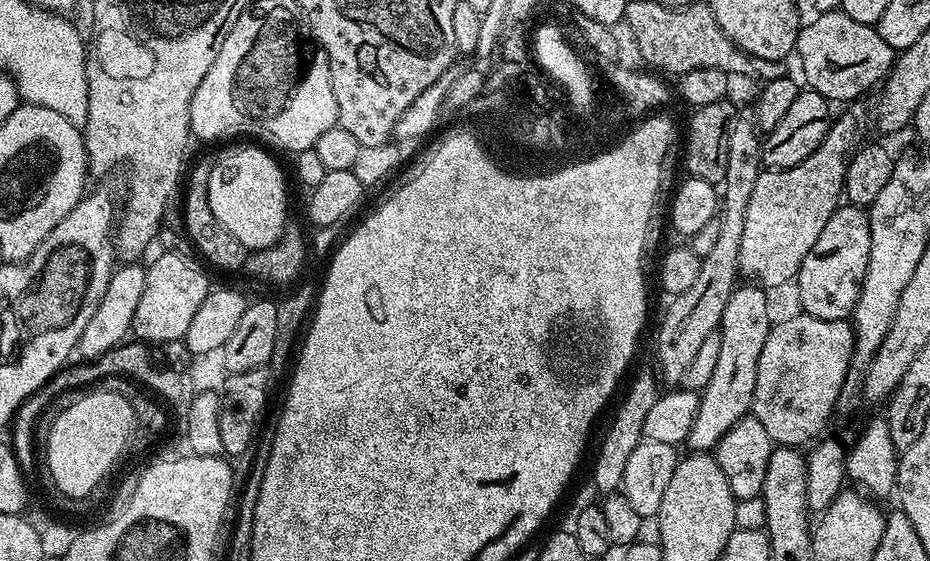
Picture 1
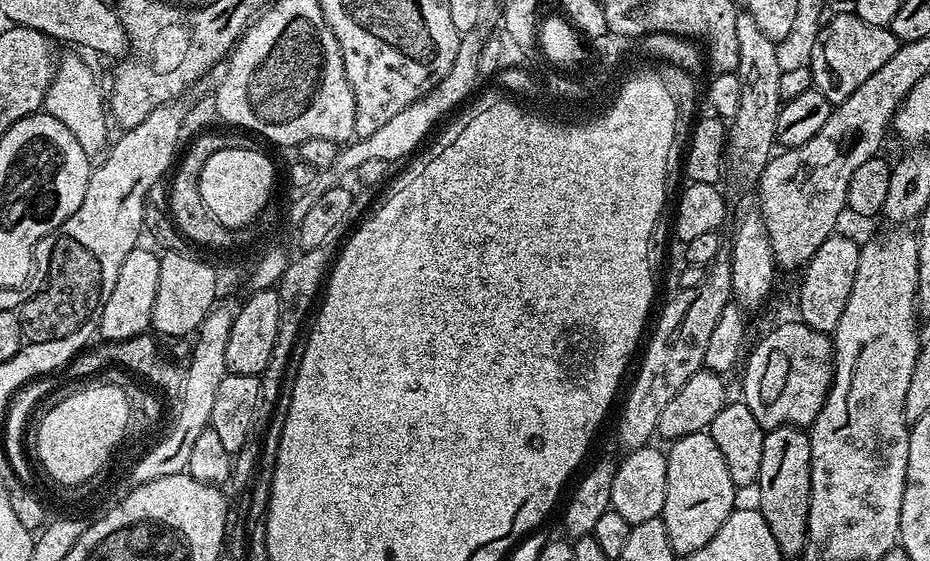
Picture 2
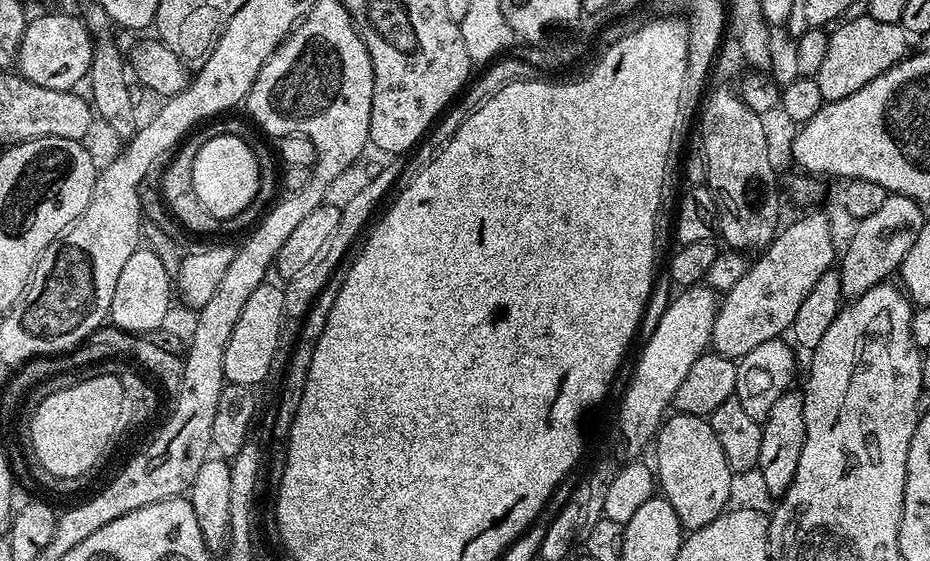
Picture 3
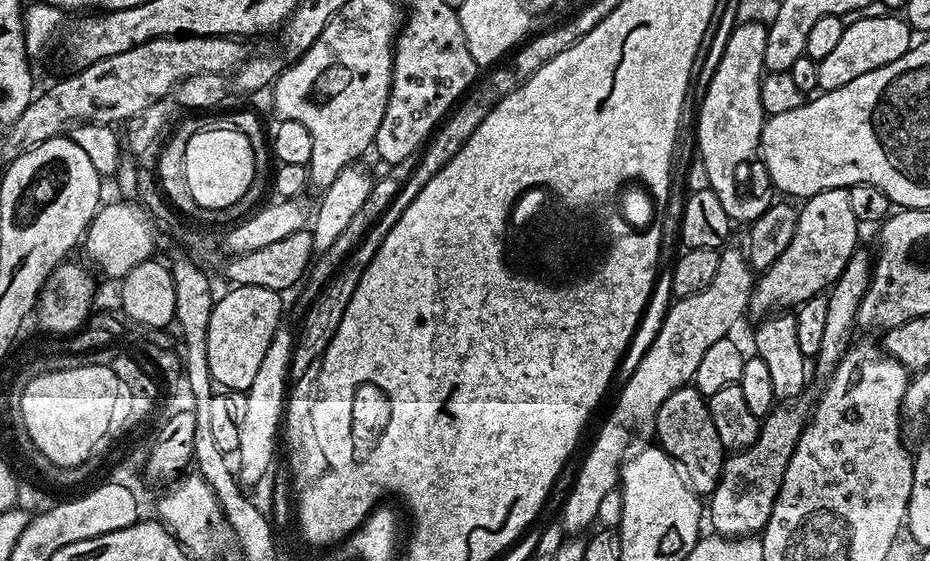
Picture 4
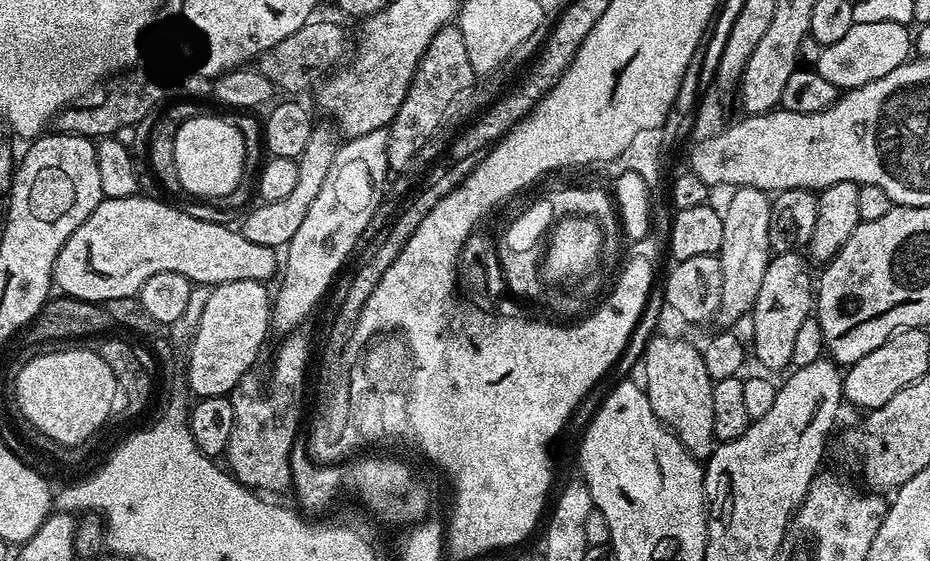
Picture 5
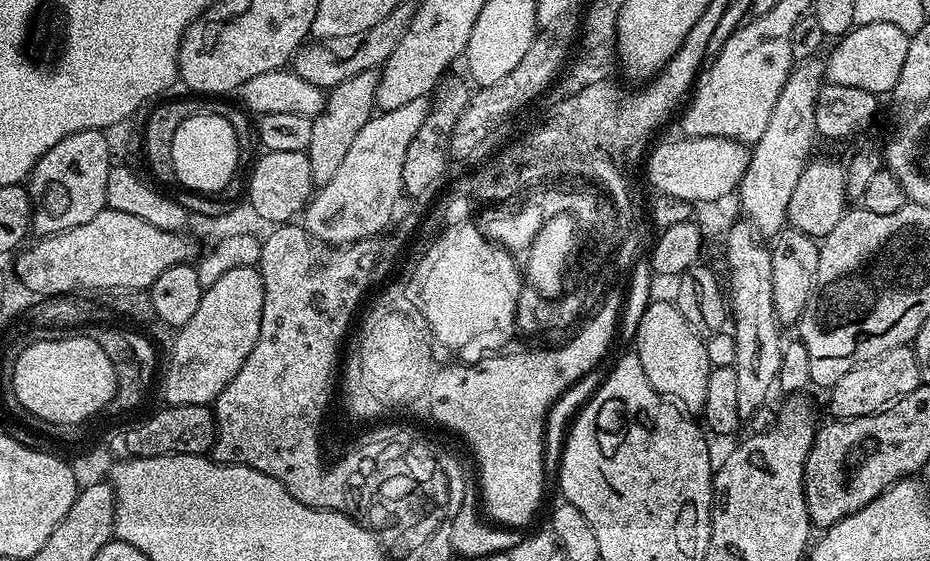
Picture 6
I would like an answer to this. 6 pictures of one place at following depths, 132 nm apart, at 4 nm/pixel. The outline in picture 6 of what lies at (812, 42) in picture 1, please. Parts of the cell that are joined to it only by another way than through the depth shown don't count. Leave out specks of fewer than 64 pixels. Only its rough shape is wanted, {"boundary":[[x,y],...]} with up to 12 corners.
{"boundary":[[855,25],[826,59],[827,83],[891,93],[909,33]]}

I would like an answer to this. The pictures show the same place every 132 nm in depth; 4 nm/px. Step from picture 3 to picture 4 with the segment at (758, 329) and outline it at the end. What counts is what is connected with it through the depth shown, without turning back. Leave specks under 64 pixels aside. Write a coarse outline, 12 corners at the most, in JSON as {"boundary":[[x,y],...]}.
{"boundary":[[846,188],[798,208],[782,258],[752,285],[767,318],[827,293],[862,231]]}

